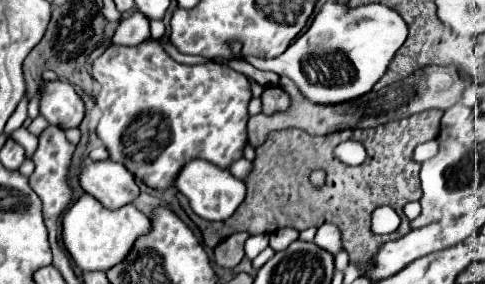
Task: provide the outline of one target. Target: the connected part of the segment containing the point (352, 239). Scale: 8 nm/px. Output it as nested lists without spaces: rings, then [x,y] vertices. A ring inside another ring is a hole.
[[[427,110],[413,118],[387,122],[367,130],[341,130],[325,136],[311,136],[303,130],[273,132],[267,142],[257,148],[255,170],[247,180],[247,198],[239,210],[235,210],[235,214],[223,222],[207,222],[203,218],[195,218],[195,226],[203,232],[205,244],[215,248],[231,234],[243,230],[249,234],[271,234],[285,226],[305,230],[309,226],[319,228],[321,224],[331,222],[337,224],[343,232],[343,246],[351,262],[371,262],[371,254],[375,254],[379,244],[411,232],[411,222],[403,214],[403,206],[421,198],[421,164],[413,160],[413,150],[439,134],[441,118],[441,110]],[[347,140],[357,140],[365,146],[367,158],[363,164],[349,166],[334,156],[337,144]],[[315,170],[325,172],[325,184],[321,188],[313,186],[309,180],[311,172]],[[385,204],[393,206],[401,216],[401,226],[395,234],[379,236],[371,230],[371,214],[375,208]]]

